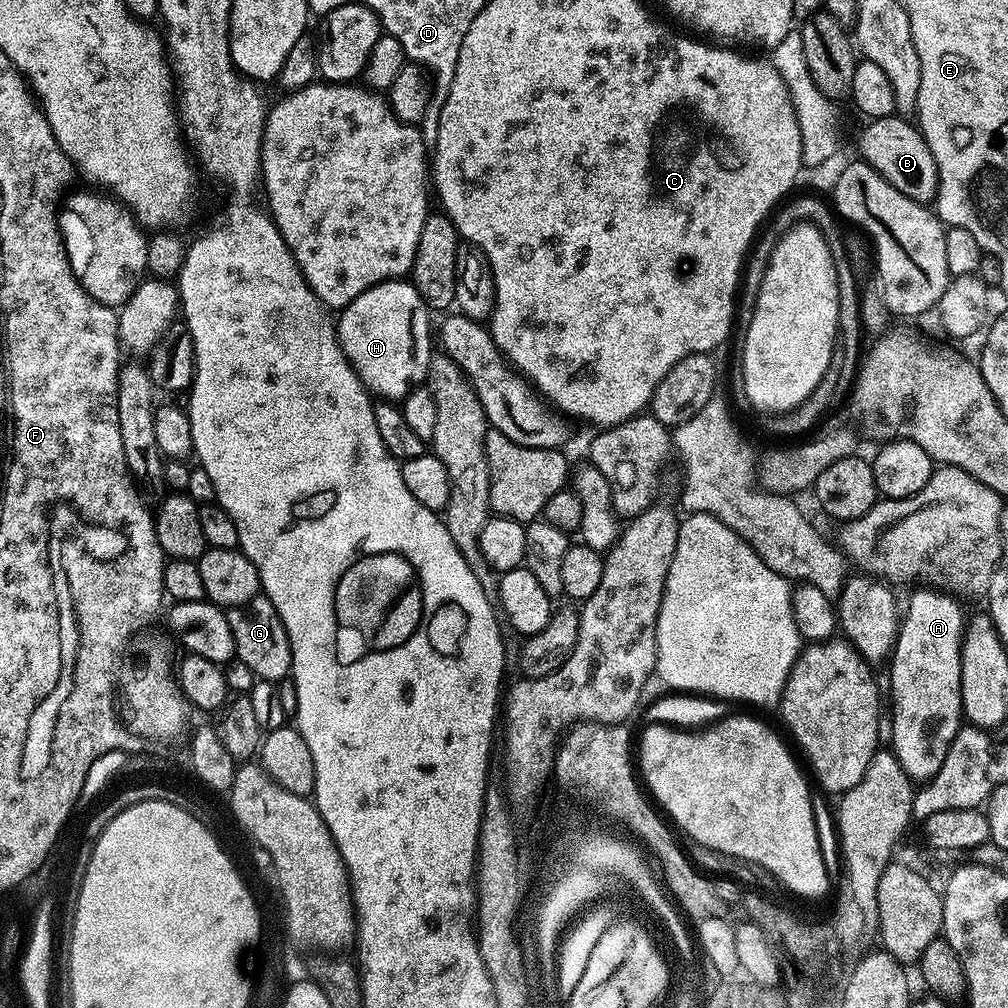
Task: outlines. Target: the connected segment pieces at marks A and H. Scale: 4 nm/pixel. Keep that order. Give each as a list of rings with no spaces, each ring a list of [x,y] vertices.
[[[920,588],[908,600],[908,609],[905,607],[900,621],[900,630],[896,633],[896,647],[892,649],[890,665],[892,664],[892,744],[890,750],[902,762],[902,770],[916,782],[927,782],[942,766],[946,754],[950,750],[953,738],[960,733],[962,727],[962,690],[960,689],[960,675],[962,674],[962,662],[960,661],[960,648],[963,646],[966,629],[966,617],[960,609],[960,604],[952,596],[944,592],[935,592],[932,588]]]
[[[407,279],[370,286],[339,313],[336,334],[352,369],[373,397],[403,401],[411,388],[423,385],[434,355],[434,332],[428,329],[430,309]]]

